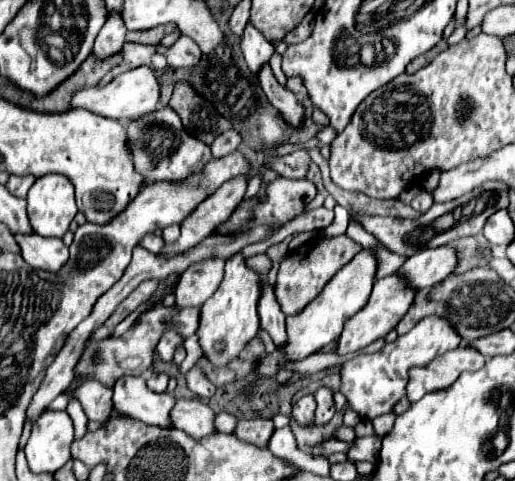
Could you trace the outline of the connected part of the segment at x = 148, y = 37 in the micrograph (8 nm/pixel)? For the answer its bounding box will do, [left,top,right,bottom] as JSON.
[126,23,176,45]

